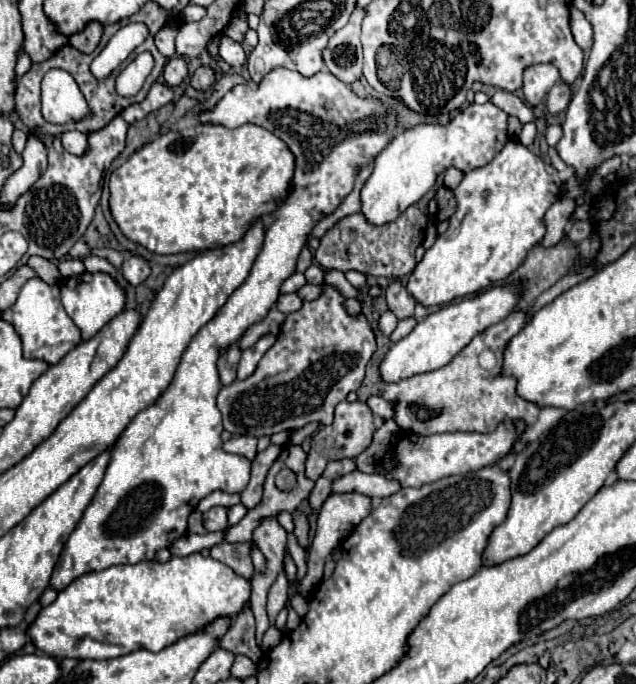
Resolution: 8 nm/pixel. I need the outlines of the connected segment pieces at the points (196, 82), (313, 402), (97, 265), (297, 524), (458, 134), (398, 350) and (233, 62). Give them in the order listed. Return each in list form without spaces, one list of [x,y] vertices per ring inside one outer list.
[[[198,68],[194,72],[194,76],[190,78],[190,86],[196,90],[208,90],[208,88],[200,88],[200,86],[212,86],[214,84],[214,72],[210,68]]]
[[[324,284],[320,298],[304,302],[300,310],[286,316],[274,346],[262,356],[256,372],[246,380],[234,380],[218,394],[218,410],[224,420],[224,430],[232,436],[272,436],[282,430],[302,428],[310,422],[326,422],[334,418],[338,402],[356,392],[364,380],[366,364],[376,352],[376,336],[364,314],[348,314],[346,298],[330,284]]]
[[[88,256],[88,258],[84,258],[84,266],[86,266],[86,270],[90,274],[94,274],[94,272],[106,272],[112,278],[116,278],[116,274],[118,274],[118,270],[106,258],[100,258],[100,256]]]
[[[294,510],[294,512],[292,512],[292,518],[294,518],[294,536],[296,536],[298,544],[300,544],[304,550],[308,550],[308,546],[310,546],[310,538],[308,538],[308,534],[310,534],[310,520],[308,520],[308,516],[306,516],[304,512],[300,512],[300,510]]]
[[[470,104],[462,108],[448,126],[416,126],[400,132],[376,158],[374,170],[366,180],[360,202],[362,214],[370,224],[382,226],[396,220],[408,206],[416,204],[436,182],[438,174],[450,166],[470,172],[486,166],[496,152],[508,142],[508,114],[488,104]]]
[[[520,284],[494,286],[494,288],[480,292],[478,296],[464,298],[460,304],[448,304],[448,306],[440,308],[438,312],[430,314],[428,318],[424,318],[422,322],[418,322],[416,328],[402,340],[394,342],[390,346],[390,350],[386,352],[386,356],[382,358],[382,362],[380,362],[382,382],[390,384],[390,382],[410,378],[414,374],[432,372],[432,370],[446,366],[462,348],[466,348],[466,344],[470,344],[470,340],[476,334],[480,334],[488,326],[504,320],[516,308],[516,302],[520,298],[520,288],[522,288]]]
[[[222,35],[220,42],[220,56],[230,64],[230,66],[242,66],[246,62],[246,52],[242,44],[234,42],[230,37]]]

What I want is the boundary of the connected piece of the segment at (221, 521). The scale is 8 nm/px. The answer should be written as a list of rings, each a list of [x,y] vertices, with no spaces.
[[[210,508],[206,514],[204,514],[204,528],[206,532],[220,532],[228,526],[228,520],[226,520],[226,508]]]

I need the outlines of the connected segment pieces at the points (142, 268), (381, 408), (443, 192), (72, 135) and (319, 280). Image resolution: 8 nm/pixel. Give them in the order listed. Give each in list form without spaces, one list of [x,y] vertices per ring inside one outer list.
[[[130,256],[122,264],[122,276],[132,286],[138,286],[138,284],[142,284],[150,276],[150,266],[148,266],[148,262],[144,258]]]
[[[374,394],[374,396],[370,396],[370,398],[366,400],[366,404],[372,408],[372,412],[374,412],[380,420],[390,420],[390,418],[394,418],[396,404],[390,402],[390,400],[386,400],[384,396]]]
[[[440,186],[436,196],[430,200],[428,212],[434,222],[442,222],[442,220],[450,220],[454,216],[454,208],[456,208],[454,192],[446,186]]]
[[[78,130],[64,132],[62,134],[62,146],[74,156],[84,156],[86,148],[88,148],[88,134],[78,132]]]
[[[311,265],[304,273],[308,283],[314,285],[321,285],[324,282],[324,272],[316,265]]]

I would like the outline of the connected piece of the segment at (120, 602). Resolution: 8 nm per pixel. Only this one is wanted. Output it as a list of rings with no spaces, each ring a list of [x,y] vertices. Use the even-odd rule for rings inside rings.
[[[194,552],[190,556],[170,556],[168,562],[144,560],[140,564],[118,564],[100,572],[90,572],[74,580],[68,588],[58,592],[58,598],[42,608],[28,634],[38,650],[44,650],[52,658],[76,658],[76,660],[108,660],[130,654],[134,650],[160,652],[162,648],[178,642],[184,636],[202,632],[218,618],[236,618],[244,606],[250,606],[252,584],[244,576],[238,576],[226,564],[214,560],[206,552]]]

